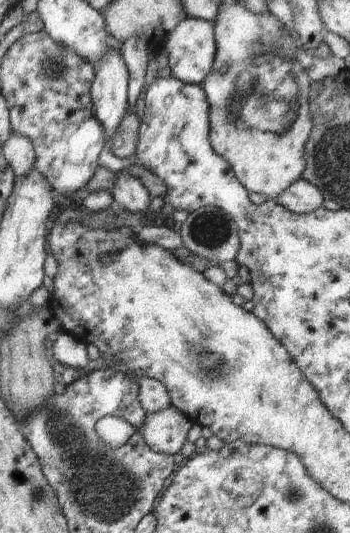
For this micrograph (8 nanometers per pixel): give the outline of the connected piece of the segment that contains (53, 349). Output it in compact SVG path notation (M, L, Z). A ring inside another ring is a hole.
M60 330L56 341L49 344L49 356L63 366L84 372L90 361L87 355L87 346L76 335Z

